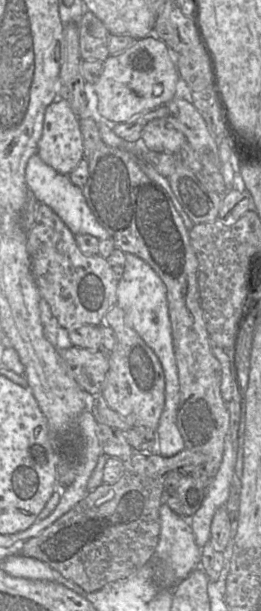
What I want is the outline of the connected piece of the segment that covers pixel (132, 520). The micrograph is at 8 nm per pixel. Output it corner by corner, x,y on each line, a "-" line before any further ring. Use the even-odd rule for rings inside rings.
188,448
171,457
156,452
134,452
125,462
122,477
112,485
101,484
88,493
67,513
44,529
38,536
26,540
20,555
38,559
71,580
85,592
102,589
106,584
132,576
155,554
160,536
160,506
165,492
164,480
171,473
191,474
206,462
206,457

